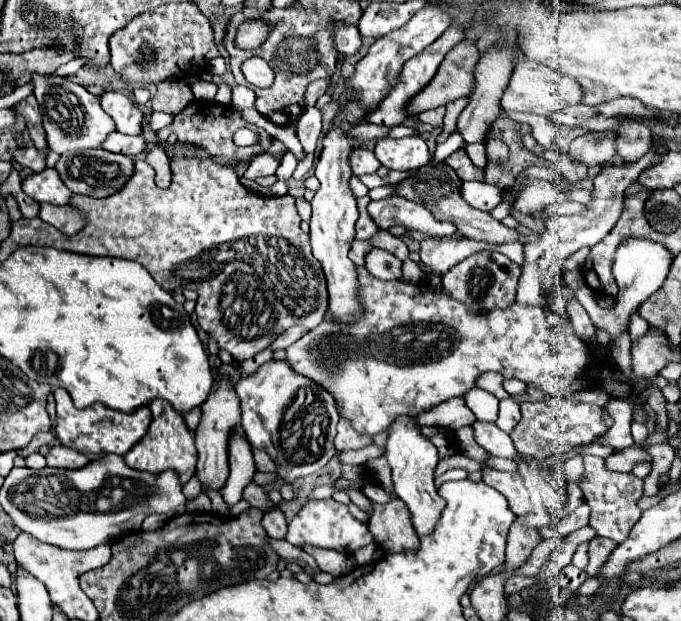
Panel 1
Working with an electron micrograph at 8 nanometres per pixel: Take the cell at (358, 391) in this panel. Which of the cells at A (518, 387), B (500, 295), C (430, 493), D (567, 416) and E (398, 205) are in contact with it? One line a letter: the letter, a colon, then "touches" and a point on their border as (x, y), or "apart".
A: touches (517, 379)
B: touches (468, 309)
C: touches (400, 414)
D: touches (559, 396)
E: apart

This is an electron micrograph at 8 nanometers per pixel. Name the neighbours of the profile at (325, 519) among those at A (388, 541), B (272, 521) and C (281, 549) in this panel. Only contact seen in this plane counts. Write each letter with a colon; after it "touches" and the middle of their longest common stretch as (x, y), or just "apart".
A: touches (371, 532)
B: touches (287, 529)
C: touches (292, 543)

